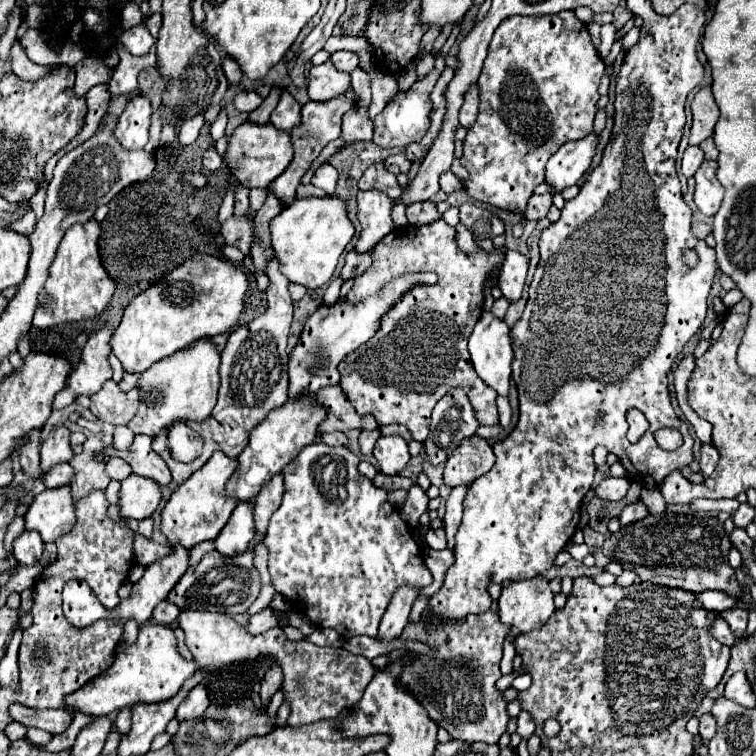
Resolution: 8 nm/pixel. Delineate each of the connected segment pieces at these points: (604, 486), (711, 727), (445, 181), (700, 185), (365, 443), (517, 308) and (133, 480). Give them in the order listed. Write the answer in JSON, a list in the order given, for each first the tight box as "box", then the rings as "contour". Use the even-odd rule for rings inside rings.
[{"box":[594,477,630,501],"contour":[[[607,477],[594,489],[594,493],[606,501],[618,501],[626,495],[629,487],[630,481],[627,478]]]},{"box":[700,713,716,741],"contour":[[[704,713],[700,717],[700,735],[704,741],[710,741],[714,737],[714,733],[716,733],[716,719],[712,713]]]},{"box":[442,170,462,195],"contour":[[[451,170],[446,171],[446,173],[442,175],[442,191],[444,191],[446,195],[450,195],[450,193],[454,193],[454,191],[458,191],[458,189],[462,189],[462,181],[460,181]]]},{"box":[694,161,724,217],"contour":[[[704,161],[694,175],[694,181],[696,181],[694,203],[708,217],[718,213],[720,203],[724,199],[724,189],[716,179],[716,167],[718,167],[716,161]]]},{"box":[358,431,380,455],"contour":[[[362,431],[360,433],[360,439],[358,439],[358,443],[360,443],[360,451],[362,451],[362,455],[372,455],[372,449],[374,449],[374,443],[378,441],[378,437],[380,437],[380,431]]]},{"box":[504,297,526,327],"contour":[[[520,297],[516,303],[510,305],[510,309],[508,309],[506,317],[504,317],[504,321],[506,321],[510,327],[514,327],[516,321],[520,319],[520,315],[522,315],[522,311],[524,311],[524,305],[526,305],[526,297]]]},{"box":[120,475,160,521],"contour":[[[130,475],[122,481],[120,487],[120,515],[124,519],[136,519],[142,521],[150,517],[160,501],[160,485],[154,483],[152,479],[140,477],[140,475]]]}]

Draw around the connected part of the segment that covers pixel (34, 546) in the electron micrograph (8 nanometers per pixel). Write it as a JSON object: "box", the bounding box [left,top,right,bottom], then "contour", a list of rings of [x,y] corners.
{"box":[14,531,44,565],"contour":[[[24,531],[14,541],[14,557],[20,565],[36,565],[42,557],[44,543],[36,531]]]}

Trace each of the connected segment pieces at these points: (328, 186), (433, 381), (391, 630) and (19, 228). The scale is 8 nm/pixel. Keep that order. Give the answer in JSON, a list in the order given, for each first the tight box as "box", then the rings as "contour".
[{"box":[312,163,338,195],"contour":[[[324,163],[322,167],[316,169],[316,173],[312,177],[312,185],[320,187],[328,195],[332,195],[334,193],[334,187],[336,187],[336,179],[338,179],[338,171],[330,163]]]},{"box":[338,219,506,443],"contour":[[[442,219],[428,225],[404,225],[394,229],[370,251],[370,267],[354,277],[354,285],[346,295],[346,303],[354,305],[362,303],[368,295],[378,295],[386,283],[402,275],[418,271],[438,275],[438,283],[418,283],[418,287],[406,291],[382,317],[376,335],[358,351],[346,355],[338,365],[342,377],[340,387],[358,413],[374,415],[378,425],[400,423],[410,431],[412,439],[420,443],[428,437],[432,407],[452,387],[462,387],[468,393],[480,425],[498,425],[498,393],[486,387],[474,371],[468,355],[468,337],[482,315],[484,281],[492,269],[502,263],[506,249],[466,255],[458,251],[454,235],[456,231]]]},{"box":[376,587,418,641],"contour":[[[400,587],[394,593],[390,607],[386,609],[386,615],[382,617],[380,631],[376,637],[378,641],[394,641],[402,635],[416,597],[418,597],[418,589],[410,589],[410,587]]]},{"box":[14,211,36,235],"contour":[[[28,211],[20,221],[14,223],[14,231],[20,233],[20,235],[30,235],[32,229],[34,229],[34,221],[36,221],[34,211]]]}]

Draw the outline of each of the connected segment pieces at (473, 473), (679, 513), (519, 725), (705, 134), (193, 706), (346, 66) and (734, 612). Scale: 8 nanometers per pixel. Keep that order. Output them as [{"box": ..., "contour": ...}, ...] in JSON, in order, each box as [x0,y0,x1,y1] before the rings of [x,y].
[{"box":[444,435,496,487],"contour":[[[472,435],[464,439],[448,457],[444,469],[444,483],[448,487],[472,485],[480,475],[492,469],[496,457],[486,439]]]},{"box":[602,505,744,597],"contour":[[[668,505],[668,513],[666,517],[652,517],[648,515],[646,519],[620,527],[618,533],[610,535],[602,547],[604,555],[610,561],[620,563],[624,569],[636,571],[638,577],[642,581],[650,581],[656,585],[666,585],[666,587],[676,587],[676,589],[684,589],[690,593],[702,593],[702,591],[722,591],[730,597],[744,597],[744,587],[738,583],[734,569],[728,563],[728,551],[730,551],[732,543],[728,541],[722,523],[718,521],[718,511],[690,511],[688,505]]]},{"box":[516,711,534,739],"contour":[[[520,711],[520,715],[516,717],[516,733],[522,739],[528,739],[534,733],[534,721],[526,711]]]},{"box":[690,85,720,145],"contour":[[[704,85],[696,93],[692,101],[692,115],[694,115],[694,121],[692,121],[692,131],[690,131],[690,145],[700,145],[704,139],[712,137],[714,125],[720,117],[710,85]]]},{"box":[176,685,210,723],"contour":[[[196,685],[188,697],[184,699],[184,703],[178,707],[176,711],[176,719],[182,723],[182,721],[188,721],[188,719],[194,719],[198,715],[202,715],[206,709],[208,709],[210,701],[208,701],[208,693],[204,689],[204,685]]]},{"box":[332,51,358,73],"contour":[[[336,51],[332,55],[332,63],[338,71],[346,71],[346,73],[352,73],[356,67],[358,67],[358,53],[352,53],[352,51]]]},{"box":[720,609,748,637],"contour":[[[730,609],[730,611],[722,611],[720,613],[730,629],[738,635],[738,637],[744,637],[744,631],[746,631],[746,623],[748,623],[748,611],[746,609]]]}]

